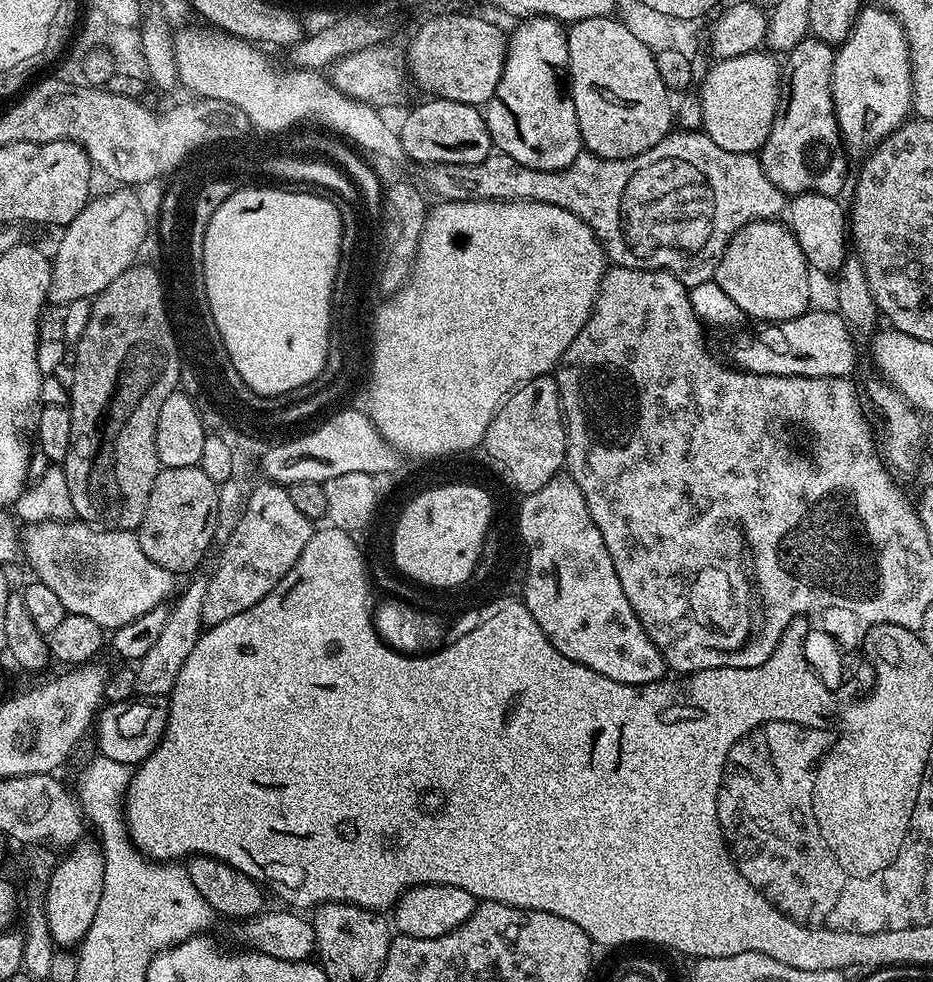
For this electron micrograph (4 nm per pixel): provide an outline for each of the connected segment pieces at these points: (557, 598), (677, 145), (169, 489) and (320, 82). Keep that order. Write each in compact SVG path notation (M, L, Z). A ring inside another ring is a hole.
M561 474L550 478L550 482L542 486L542 490L527 493L527 498L530 500L529 504L522 499L519 501L518 512L520 536L528 547L527 571L532 573L530 602L527 606L528 612L534 614L537 628L544 631L546 638L554 647L562 650L566 658L582 662L582 666L590 666L590 670L598 670L598 674L606 674L606 678L614 682L649 684L665 679L664 655L645 634L635 610L622 590L622 582L618 582L610 550L606 550L606 542L602 542L598 526L594 526L594 518L590 518L586 498L582 498L578 482L574 482L570 475Z
M673 130L658 146L625 160L607 160L584 150L562 170L534 170L514 162L505 152L493 151L477 164L434 164L423 169L423 187L439 201L533 200L570 210L594 230L607 259L621 268L669 272L683 284L704 284L716 275L716 267L734 234L751 220L775 220L785 211L786 194L766 178L753 153L722 150L700 130Z
M161 467L146 502L146 514L138 529L142 554L162 570L173 574L192 574L201 567L208 547L213 547L218 518L219 487L200 467Z
M184 26L173 35L175 62L178 65L180 84L190 89L187 91L194 93L197 97L226 102L243 113L251 127L257 127L260 129L258 131L264 134L311 124L313 127L325 129L344 138L357 149L365 153L370 152L384 162L398 166L407 159L402 150L399 133L393 125L391 127L384 120L385 115L379 109L342 93L325 73L310 68L288 68L284 72L274 66L263 53L265 51L252 44L251 41L238 39L210 28L205 29L190 29L190 26Z

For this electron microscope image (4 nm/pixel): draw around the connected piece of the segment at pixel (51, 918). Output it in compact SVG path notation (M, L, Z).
M84 838L65 856L68 857L53 867L52 876L48 879L48 892L44 895L44 917L53 944L76 946L84 939L86 930L90 930L90 922L94 922L94 914L98 910L98 901L102 899L104 853L93 841L91 844L88 838Z

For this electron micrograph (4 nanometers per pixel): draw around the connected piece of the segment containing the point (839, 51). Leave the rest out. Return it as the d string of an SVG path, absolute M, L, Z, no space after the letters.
M865 6L861 8L858 18L850 30L850 34L844 39L843 44L835 49L832 57L832 101L836 107L836 121L838 122L838 130L840 131L840 138L844 145L845 153L851 154L853 157L856 155L857 158L876 150L872 148L878 147L891 132L897 131L896 133L899 133L901 131L901 129L899 130L900 123L907 116L910 116L912 112L912 51L908 48L908 39L904 33L904 28L896 21L896 17L887 8L883 6L877 6L877 8Z

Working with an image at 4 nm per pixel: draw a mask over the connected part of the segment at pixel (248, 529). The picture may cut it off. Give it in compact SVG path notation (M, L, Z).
M271 482L263 483L253 492L251 489L247 493L242 518L238 526L234 526L234 534L230 534L230 538L219 549L220 557L216 560L216 569L211 569L210 586L206 588L206 598L202 601L204 626L226 622L226 618L234 618L234 614L242 614L242 610L250 610L250 606L262 602L262 598L266 598L266 594L270 594L270 590L274 590L274 586L286 578L294 562L298 562L302 550L306 550L306 542L310 542L314 521L306 518L306 514L301 514L294 506L287 487Z

